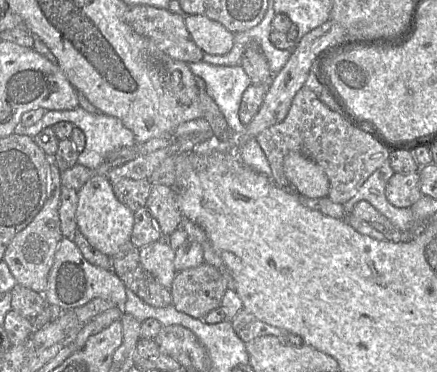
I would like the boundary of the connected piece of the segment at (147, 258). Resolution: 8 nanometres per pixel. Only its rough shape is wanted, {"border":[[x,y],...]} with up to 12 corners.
{"border":[[159,240],[140,249],[143,267],[165,288],[177,274],[175,250]]}

